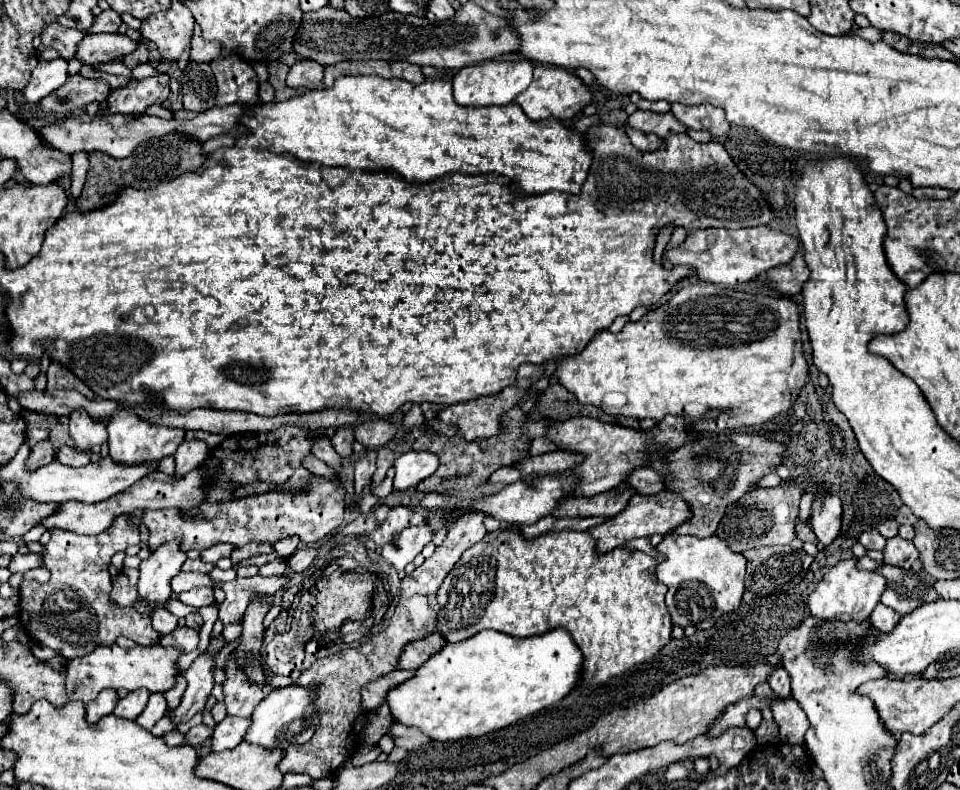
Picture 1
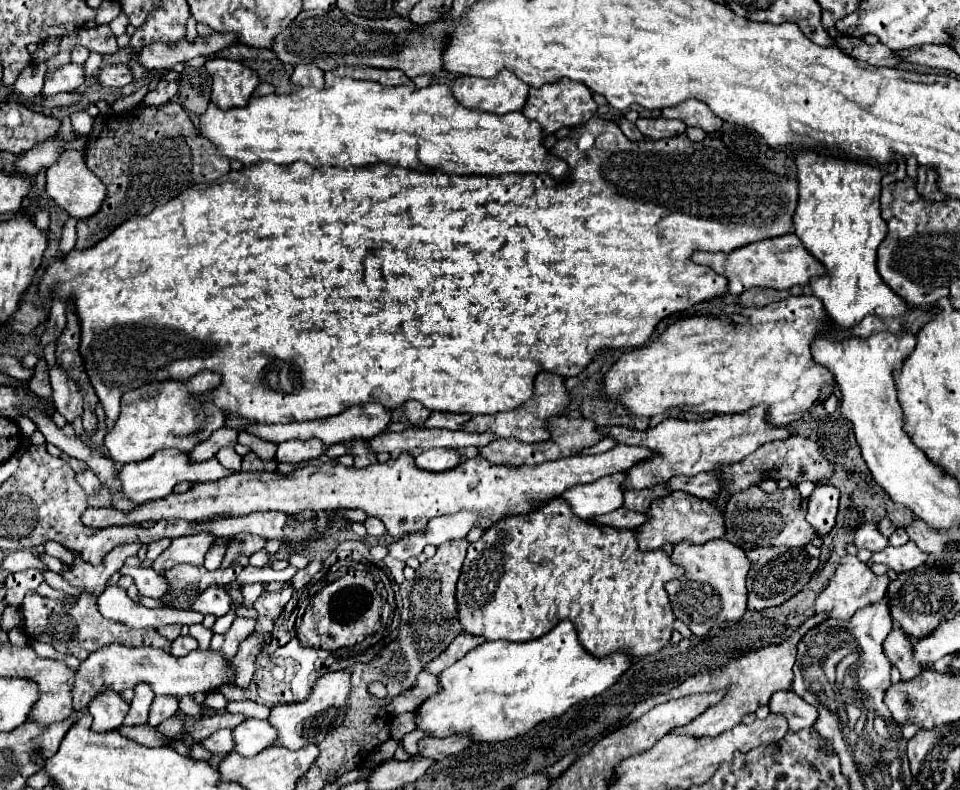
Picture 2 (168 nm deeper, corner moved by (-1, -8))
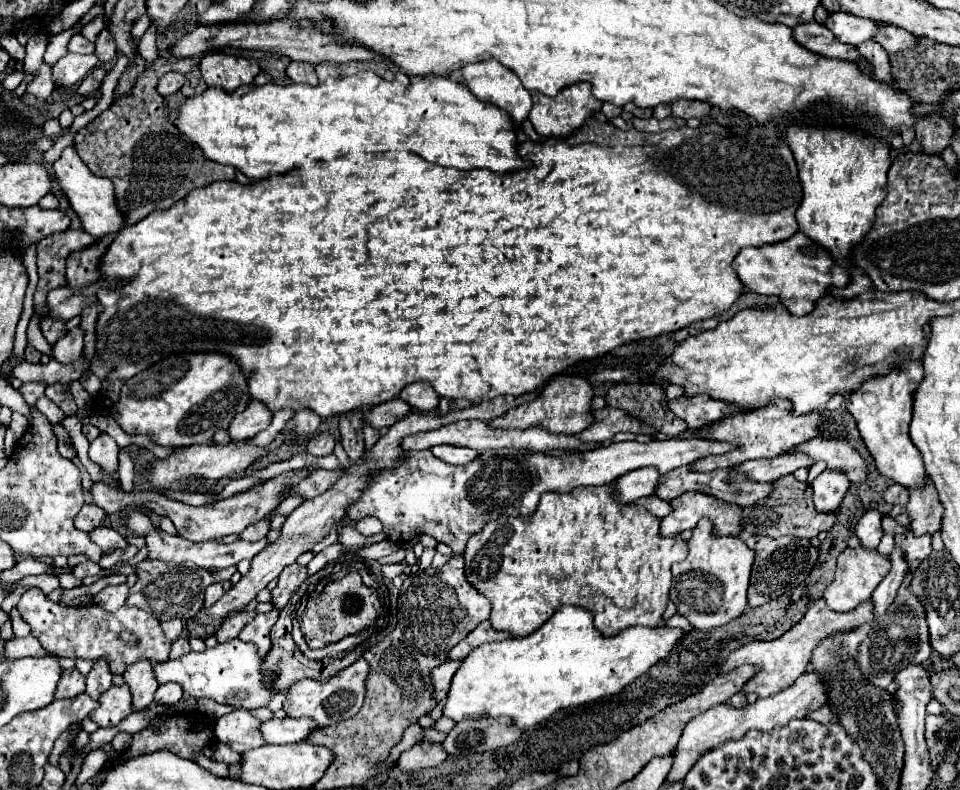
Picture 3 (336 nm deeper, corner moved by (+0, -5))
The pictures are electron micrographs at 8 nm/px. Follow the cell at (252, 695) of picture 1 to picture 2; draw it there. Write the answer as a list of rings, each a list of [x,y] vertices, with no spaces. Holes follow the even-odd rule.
[[[254,633],[240,643],[238,653],[232,659],[232,663],[236,667],[236,685],[238,687],[246,687],[252,681],[254,661],[256,661],[258,653],[262,651],[262,647],[268,643],[270,643],[270,633]]]

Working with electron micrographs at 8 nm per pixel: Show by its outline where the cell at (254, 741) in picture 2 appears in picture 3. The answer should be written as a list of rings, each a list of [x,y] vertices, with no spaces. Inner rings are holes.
[[[281,718],[281,720],[267,720],[261,724],[259,732],[265,740],[265,744],[291,744],[291,742],[301,742],[317,730],[315,722],[309,718]]]

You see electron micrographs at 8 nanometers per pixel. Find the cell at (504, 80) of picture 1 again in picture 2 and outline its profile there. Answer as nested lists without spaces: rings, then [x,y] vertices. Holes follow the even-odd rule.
[[[502,69],[496,77],[458,77],[452,85],[454,97],[466,105],[490,113],[522,111],[528,99],[528,85],[512,71]]]

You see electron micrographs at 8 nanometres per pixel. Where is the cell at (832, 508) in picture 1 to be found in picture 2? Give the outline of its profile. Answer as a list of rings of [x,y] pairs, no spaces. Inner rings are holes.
[[[816,485],[808,499],[808,523],[816,527],[816,533],[824,537],[836,523],[840,491],[834,485]]]

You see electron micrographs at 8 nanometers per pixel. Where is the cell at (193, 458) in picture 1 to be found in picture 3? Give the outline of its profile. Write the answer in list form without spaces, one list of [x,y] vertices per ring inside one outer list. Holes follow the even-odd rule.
[[[249,402],[247,408],[243,412],[239,412],[239,416],[235,416],[235,420],[231,420],[227,432],[231,440],[249,440],[253,438],[257,432],[265,430],[271,424],[273,414],[267,410],[265,404],[259,402]]]

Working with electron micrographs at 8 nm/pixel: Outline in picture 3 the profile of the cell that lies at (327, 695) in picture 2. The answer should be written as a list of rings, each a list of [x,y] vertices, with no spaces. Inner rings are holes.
[[[359,658],[355,664],[347,666],[339,674],[335,674],[327,682],[315,682],[315,680],[301,680],[299,684],[293,684],[287,692],[283,710],[291,718],[311,718],[319,728],[343,722],[351,716],[355,716],[363,704],[365,698],[365,678],[369,674],[369,666],[363,658]]]

